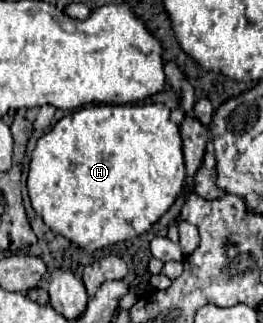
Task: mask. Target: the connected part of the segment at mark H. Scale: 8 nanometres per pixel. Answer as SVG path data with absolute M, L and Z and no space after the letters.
M145 103L145 105L93 105L93 107L83 107L73 113L67 113L63 119L57 121L57 125L49 133L45 133L37 141L37 147L31 155L27 187L29 187L31 205L47 227L51 227L55 233L63 235L65 239L73 241L85 251L97 251L107 245L115 245L119 241L135 239L141 233L149 231L151 225L157 223L159 217L175 203L177 195L183 191L183 181L185 181L185 161L183 161L183 145L181 145L179 127L171 121L169 109L163 103Z

